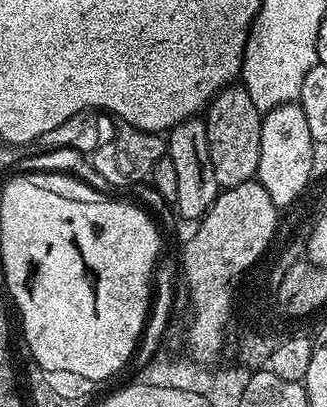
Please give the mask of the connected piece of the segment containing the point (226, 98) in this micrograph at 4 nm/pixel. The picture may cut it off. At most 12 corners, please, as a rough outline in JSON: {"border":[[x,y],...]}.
{"border":[[243,85],[203,115],[221,188],[256,178],[262,111]]}

